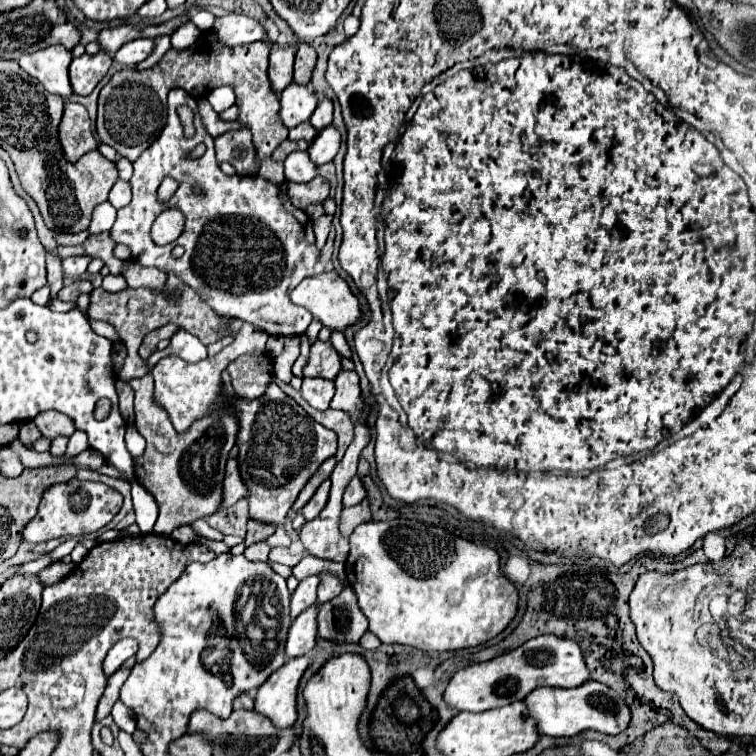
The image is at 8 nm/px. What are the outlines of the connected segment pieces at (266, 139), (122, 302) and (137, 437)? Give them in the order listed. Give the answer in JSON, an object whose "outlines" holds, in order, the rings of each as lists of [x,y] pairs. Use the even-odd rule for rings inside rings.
{"outlines":[[[[206,31],[192,47],[180,53],[176,49],[170,49],[162,57],[162,61],[148,71],[136,71],[136,69],[118,71],[102,87],[98,97],[96,129],[100,141],[112,145],[118,151],[118,155],[134,161],[146,147],[152,145],[152,141],[162,131],[166,123],[166,97],[170,89],[179,87],[190,95],[198,93],[198,97],[202,97],[204,93],[208,93],[218,85],[230,85],[237,97],[236,105],[239,110],[237,120],[252,131],[256,157],[258,163],[262,163],[288,137],[288,129],[282,127],[278,119],[278,109],[280,109],[278,95],[272,93],[266,75],[268,53],[270,53],[268,43],[256,41],[250,45],[226,47],[216,39],[214,33]]],[[[168,275],[168,289],[164,293],[152,293],[152,291],[142,289],[142,287],[140,289],[128,287],[126,291],[120,291],[120,293],[106,293],[104,289],[98,287],[90,293],[90,307],[86,313],[88,313],[88,317],[92,317],[96,321],[110,323],[116,329],[116,333],[120,335],[120,339],[124,341],[128,357],[126,357],[126,363],[120,371],[122,381],[128,381],[132,377],[142,377],[144,373],[150,371],[148,365],[144,363],[144,359],[138,354],[138,350],[144,335],[152,329],[158,329],[166,323],[178,323],[180,327],[198,335],[204,341],[204,345],[214,343],[220,337],[230,333],[230,331],[226,331],[226,333],[220,331],[220,315],[216,315],[206,303],[202,303],[198,293],[192,291],[188,285],[180,283],[174,275]]],[[[128,425],[128,431],[126,431],[126,447],[128,447],[130,455],[138,459],[142,455],[142,451],[146,449],[146,439],[136,429],[134,431],[130,431],[130,429],[134,429],[134,425],[132,427]]]]}

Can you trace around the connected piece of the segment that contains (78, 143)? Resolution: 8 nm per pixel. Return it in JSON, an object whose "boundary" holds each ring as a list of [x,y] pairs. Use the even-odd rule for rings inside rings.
{"boundary":[[[66,103],[62,125],[60,125],[60,143],[70,161],[76,161],[84,153],[98,147],[90,129],[88,111],[84,105]]]}

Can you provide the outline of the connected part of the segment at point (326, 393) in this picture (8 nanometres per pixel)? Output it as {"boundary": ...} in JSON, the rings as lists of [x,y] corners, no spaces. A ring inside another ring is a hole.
{"boundary":[[[304,377],[302,381],[302,397],[314,407],[314,409],[328,409],[330,399],[334,395],[334,383],[322,381],[322,377]]]}

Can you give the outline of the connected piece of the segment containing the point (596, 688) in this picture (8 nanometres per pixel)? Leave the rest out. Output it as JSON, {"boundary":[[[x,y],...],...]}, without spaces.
{"boundary":[[[586,681],[586,685],[578,689],[558,689],[558,687],[538,687],[534,693],[528,693],[524,699],[524,705],[534,717],[538,731],[542,735],[562,737],[562,735],[576,735],[586,729],[594,729],[608,735],[618,735],[626,729],[630,721],[630,709],[628,705],[604,683],[598,681]]]}

